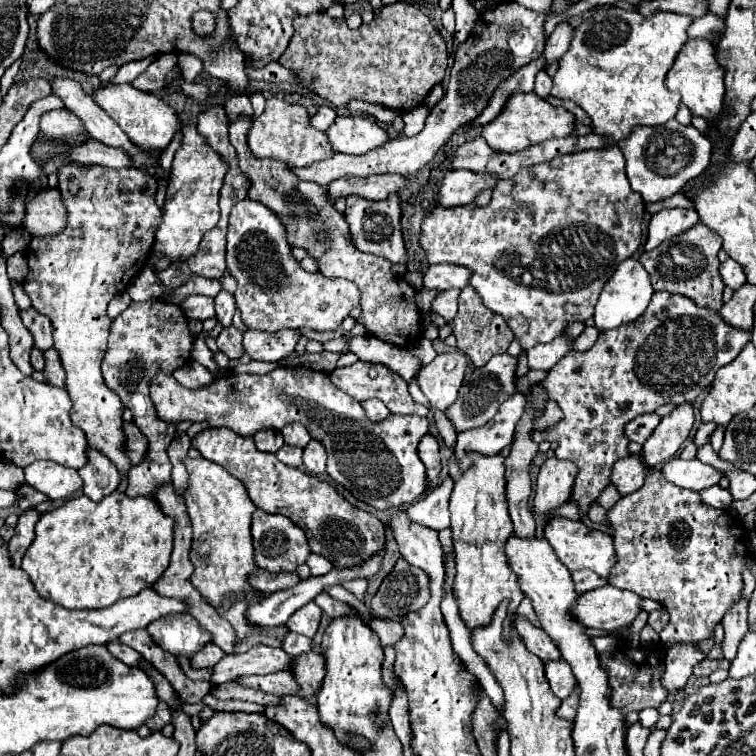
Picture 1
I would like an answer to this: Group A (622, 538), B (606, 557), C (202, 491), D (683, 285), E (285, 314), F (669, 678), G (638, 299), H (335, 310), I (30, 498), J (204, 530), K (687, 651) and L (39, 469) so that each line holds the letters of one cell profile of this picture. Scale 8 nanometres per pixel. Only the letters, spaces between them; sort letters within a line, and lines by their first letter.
A
B
C J
D
E H
F K
G
I
L

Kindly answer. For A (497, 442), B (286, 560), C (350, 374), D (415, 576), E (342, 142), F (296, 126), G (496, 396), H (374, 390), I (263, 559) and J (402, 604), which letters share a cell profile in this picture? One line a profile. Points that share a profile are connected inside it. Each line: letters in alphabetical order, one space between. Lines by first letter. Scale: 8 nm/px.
A
B I
C H
D J
E
F
G

